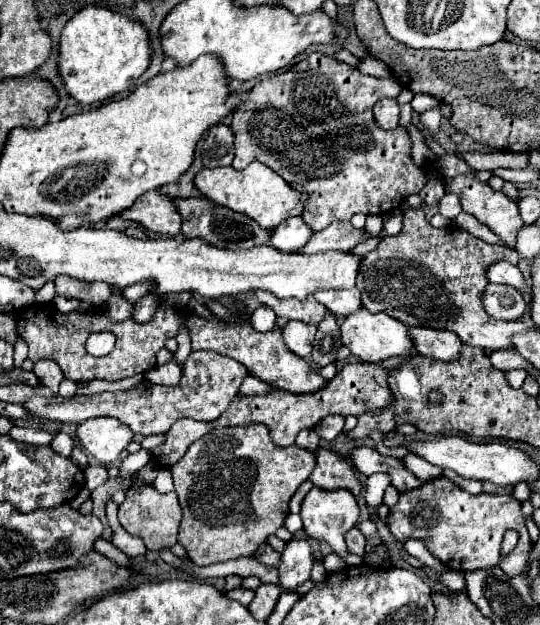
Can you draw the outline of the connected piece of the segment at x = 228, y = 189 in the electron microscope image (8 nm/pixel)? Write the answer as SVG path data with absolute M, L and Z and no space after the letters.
M250 163L246 169L236 171L234 167L218 167L218 169L202 169L194 179L198 191L214 201L216 205L228 207L236 213L244 213L252 217L260 227L274 229L280 221L300 215L304 205L308 203L308 195L292 189L278 173L268 169L264 163Z

